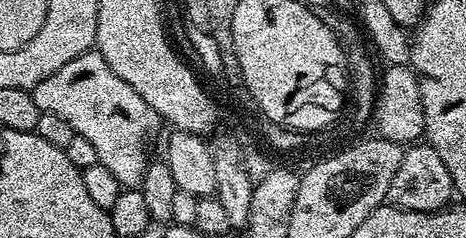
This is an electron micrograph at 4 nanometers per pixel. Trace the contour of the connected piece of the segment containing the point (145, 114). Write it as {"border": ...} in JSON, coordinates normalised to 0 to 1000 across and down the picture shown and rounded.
{"border":[[[195,210],[155,244],[155,261],[129,277],[120,311],[94,328],[94,345],[79,353],[69,382],[86,466],[137,496],[155,525],[161,571],[178,571],[189,580],[189,597],[197,597],[210,685],[232,697],[232,714],[249,731],[264,790],[294,790],[303,777],[315,685],[326,655],[322,567],[337,546],[339,521],[343,525],[343,496],[335,462],[326,462],[326,445],[318,445],[318,429],[309,429],[309,412],[300,412],[300,395],[292,395],[292,378],[283,378],[283,361],[275,361],[266,328],[258,328],[258,311],[249,311],[240,277],[223,261],[212,218]]]}

